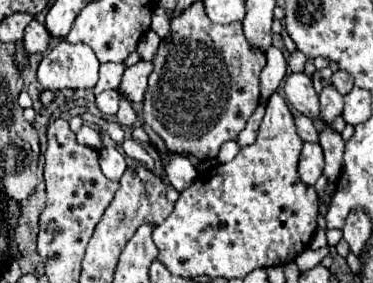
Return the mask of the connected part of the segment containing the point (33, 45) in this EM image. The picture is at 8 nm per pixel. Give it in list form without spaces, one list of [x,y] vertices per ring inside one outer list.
[[[33,19],[29,25],[27,25],[27,31],[25,31],[25,37],[23,37],[23,45],[25,45],[25,51],[27,53],[43,53],[49,45],[49,33],[45,29],[45,25],[41,25],[37,19]]]

